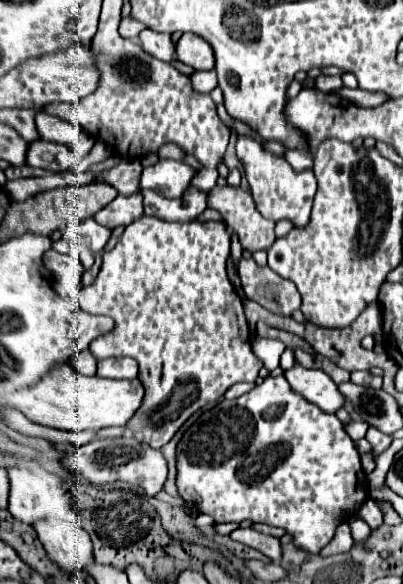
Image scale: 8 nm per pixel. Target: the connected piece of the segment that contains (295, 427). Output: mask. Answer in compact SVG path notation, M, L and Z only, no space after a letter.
M270 376L260 386L252 388L248 394L244 394L236 400L220 400L210 412L204 412L196 420L196 424L190 430L186 430L186 434L182 436L182 440L178 444L178 480L176 480L176 484L178 484L178 490L184 498L184 502L194 504L202 514L214 518L214 522L220 524L220 522L252 520L252 522L266 522L270 526L280 526L290 536L294 536L296 546L300 546L302 550L308 550L312 554L318 554L332 540L332 536L338 528L338 518L342 516L342 512L346 510L346 514L352 516L354 512L358 512L358 508L368 498L368 482L366 482L366 474L364 474L362 464L360 464L358 450L356 450L352 438L344 432L342 422L334 414L328 414L328 412L320 410L316 404L308 402L304 396L294 394L284 376L276 376L276 378Z

